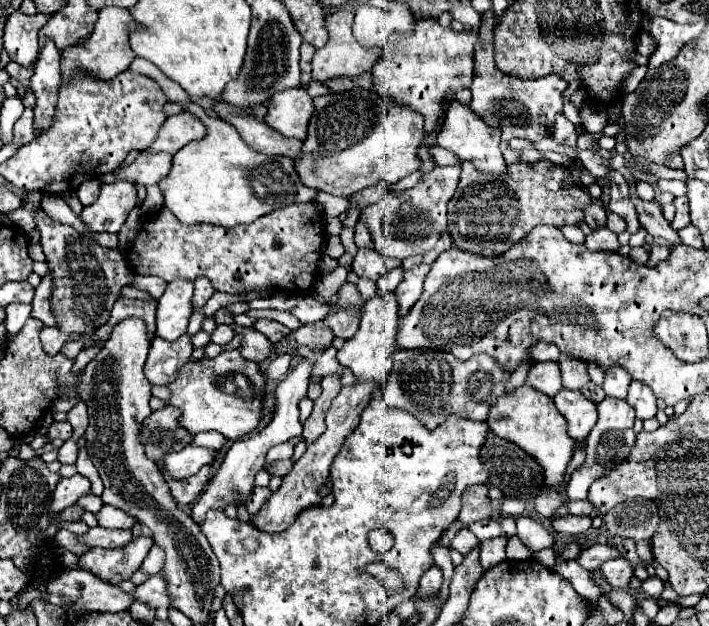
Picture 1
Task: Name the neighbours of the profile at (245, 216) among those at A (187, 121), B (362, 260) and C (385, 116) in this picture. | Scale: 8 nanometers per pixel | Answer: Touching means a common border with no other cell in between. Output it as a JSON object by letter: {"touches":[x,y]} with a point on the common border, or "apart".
{"A":{"touches":[201,122]},"B":"apart","C":{"touches":[299,178]}}

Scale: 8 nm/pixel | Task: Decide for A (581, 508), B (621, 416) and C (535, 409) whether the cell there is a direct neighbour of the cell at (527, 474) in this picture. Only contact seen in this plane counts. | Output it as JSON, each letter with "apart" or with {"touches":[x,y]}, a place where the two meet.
{"A":"apart","B":"apart","C":{"touches":[529,456]}}

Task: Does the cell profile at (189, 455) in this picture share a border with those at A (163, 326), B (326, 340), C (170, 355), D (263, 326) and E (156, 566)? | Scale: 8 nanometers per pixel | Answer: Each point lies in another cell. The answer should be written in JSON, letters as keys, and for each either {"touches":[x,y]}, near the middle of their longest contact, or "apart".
{"A":"apart","B":"apart","C":"apart","D":"apart","E":"apart"}

